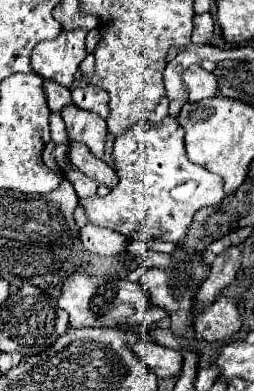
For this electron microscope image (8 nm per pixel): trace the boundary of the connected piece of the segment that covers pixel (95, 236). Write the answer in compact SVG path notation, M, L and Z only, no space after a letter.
M83 206L75 210L75 220L81 226L81 242L89 252L99 256L113 256L113 254L127 252L131 240L127 240L127 236L123 238L119 232L111 228L101 228L97 224L91 224Z

